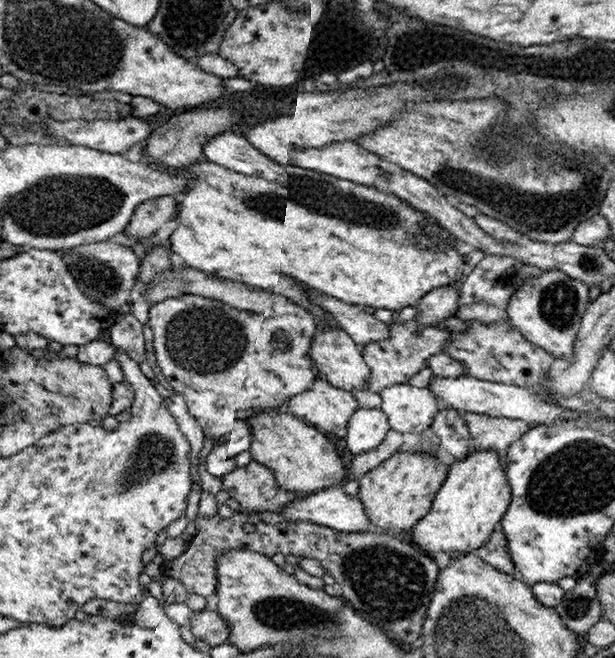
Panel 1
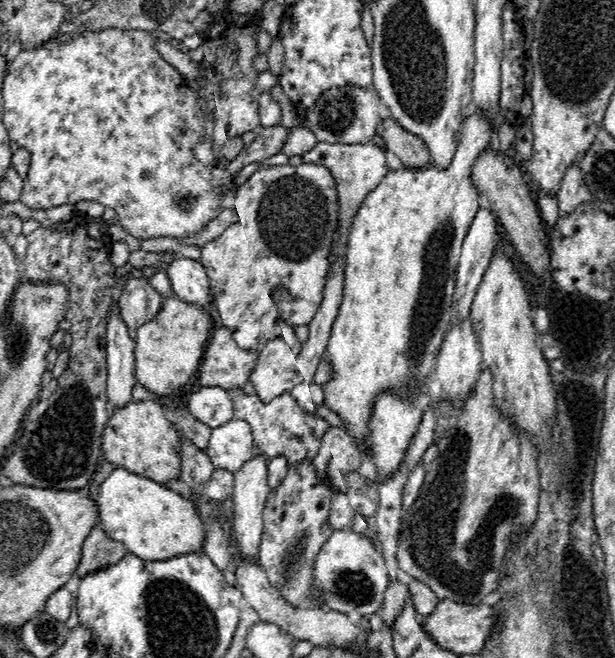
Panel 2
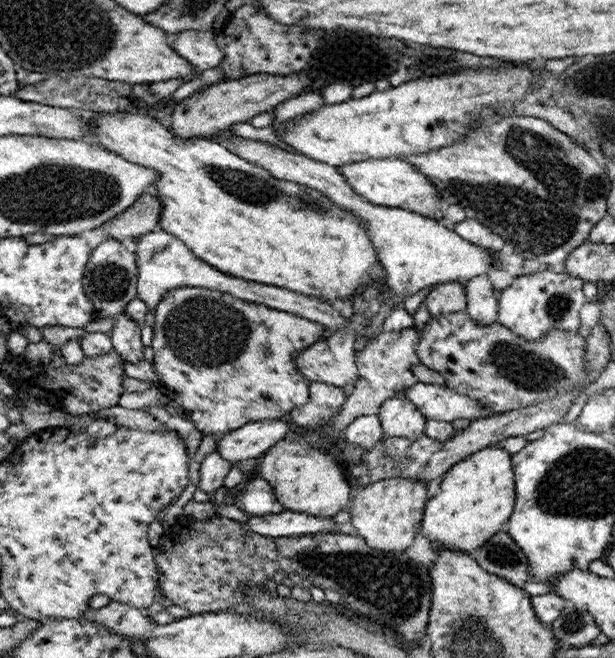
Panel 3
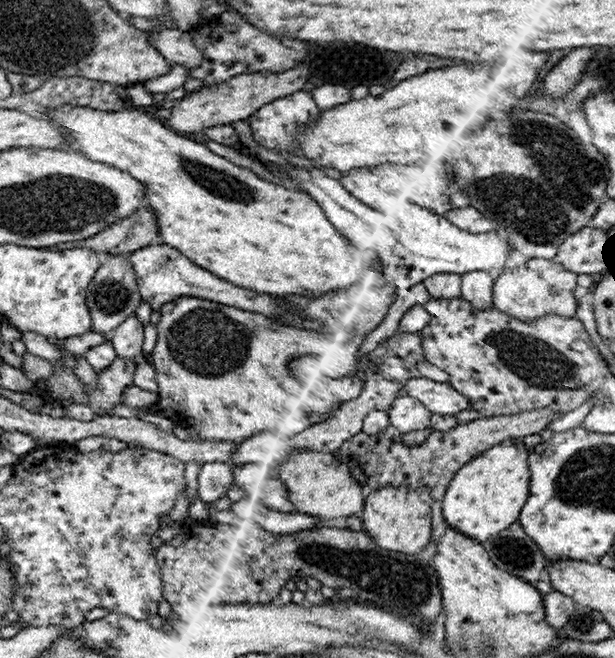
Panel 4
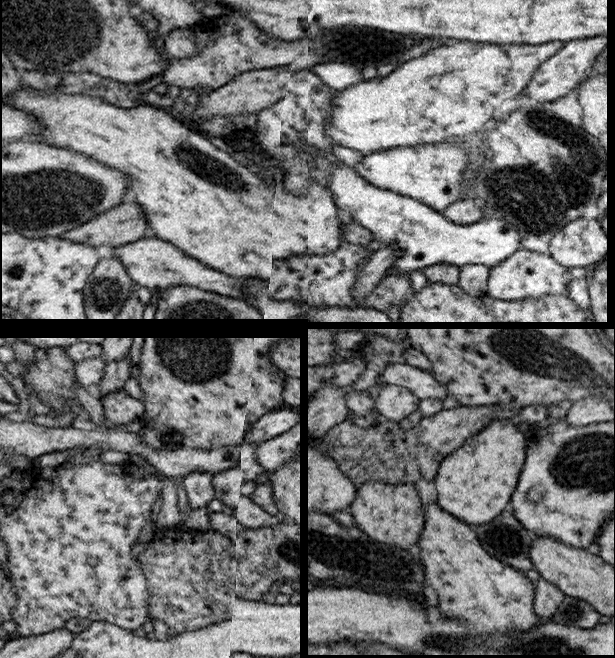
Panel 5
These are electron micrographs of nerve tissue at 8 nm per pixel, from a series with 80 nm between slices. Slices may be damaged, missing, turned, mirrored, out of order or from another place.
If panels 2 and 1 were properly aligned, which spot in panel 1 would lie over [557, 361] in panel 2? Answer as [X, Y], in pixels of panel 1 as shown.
[377, 70]

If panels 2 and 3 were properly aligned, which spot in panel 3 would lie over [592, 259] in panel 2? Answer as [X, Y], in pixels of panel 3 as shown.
[276, 36]

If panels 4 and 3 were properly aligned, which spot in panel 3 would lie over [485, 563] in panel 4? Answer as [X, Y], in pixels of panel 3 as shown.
[474, 566]

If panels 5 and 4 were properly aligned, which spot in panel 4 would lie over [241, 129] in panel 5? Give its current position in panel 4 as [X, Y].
[230, 131]

